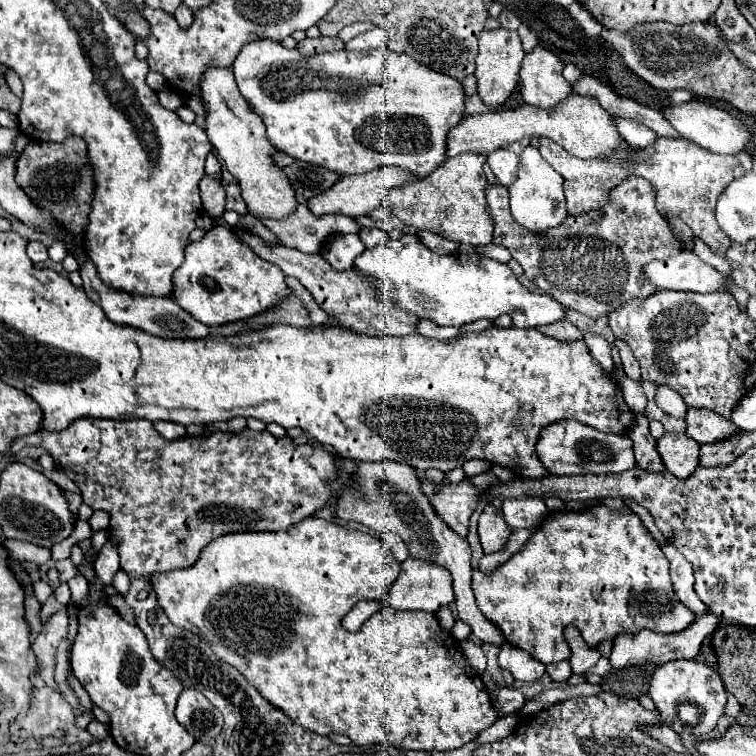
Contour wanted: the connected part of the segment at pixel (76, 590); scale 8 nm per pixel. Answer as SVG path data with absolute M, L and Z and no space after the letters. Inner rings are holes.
M78 574L68 584L71 591L71 601L77 603L80 607L86 605L89 597L89 582L87 579L82 574Z

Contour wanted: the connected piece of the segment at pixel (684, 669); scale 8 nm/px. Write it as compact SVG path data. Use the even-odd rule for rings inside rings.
M680 659L658 667L654 671L648 695L652 697L664 723L672 727L676 733L692 733L692 735L710 733L718 725L718 719L720 715L724 715L726 707L726 689L722 685L720 675L712 667L698 661Z

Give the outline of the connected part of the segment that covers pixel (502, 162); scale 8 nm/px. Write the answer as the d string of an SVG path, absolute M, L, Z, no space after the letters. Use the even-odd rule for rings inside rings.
M496 149L494 153L488 155L488 165L498 179L498 185L504 185L504 187L512 185L512 181L516 179L518 161L520 157L508 149Z

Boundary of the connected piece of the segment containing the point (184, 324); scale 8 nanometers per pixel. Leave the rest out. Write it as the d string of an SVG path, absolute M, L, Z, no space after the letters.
M86 255L86 263L80 265L80 275L84 279L84 291L86 295L98 303L106 317L118 325L130 325L136 329L142 329L150 335L158 335L158 337L170 337L170 339L204 339L208 337L208 327L202 325L200 321L196 321L194 317L190 317L190 313L186 313L180 305L176 305L172 299L168 297L144 297L144 295L130 295L126 291L118 291L108 287L96 273L96 267L92 263L92 259Z

